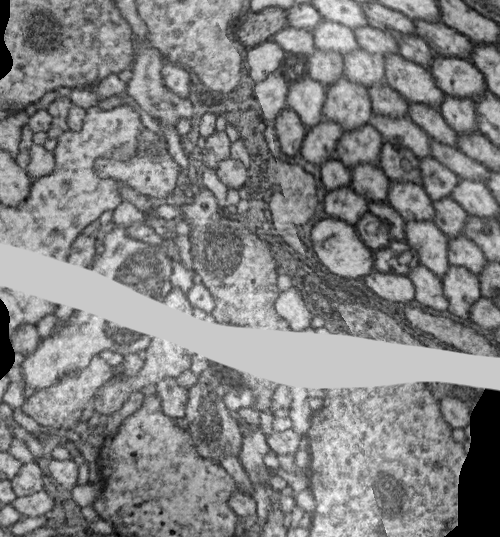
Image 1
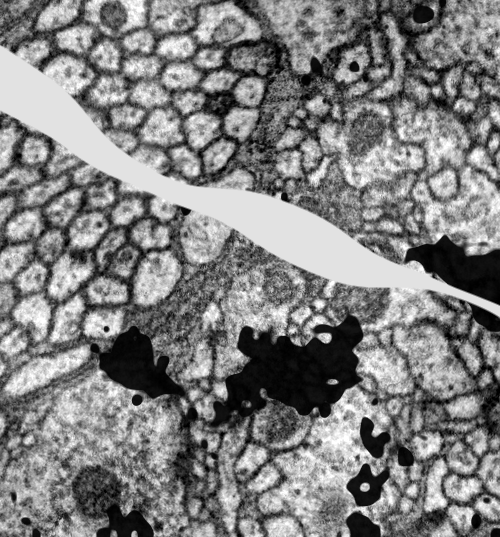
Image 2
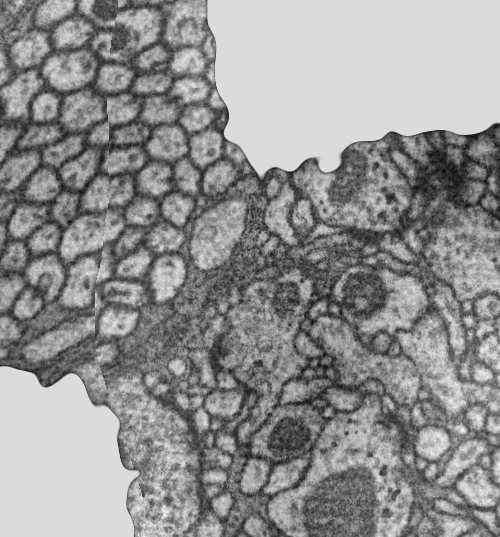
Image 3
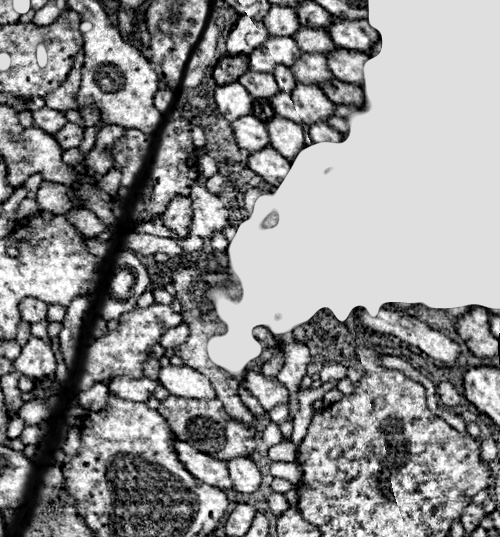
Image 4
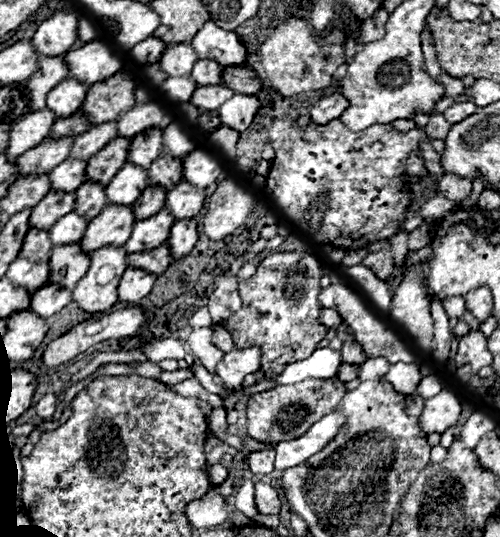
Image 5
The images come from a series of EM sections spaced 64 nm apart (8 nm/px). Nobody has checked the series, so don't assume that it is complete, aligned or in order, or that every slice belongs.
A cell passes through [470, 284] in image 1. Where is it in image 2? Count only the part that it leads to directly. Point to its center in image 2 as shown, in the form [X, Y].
[35, 314]

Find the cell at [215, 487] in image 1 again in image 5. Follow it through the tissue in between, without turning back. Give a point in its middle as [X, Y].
[348, 493]

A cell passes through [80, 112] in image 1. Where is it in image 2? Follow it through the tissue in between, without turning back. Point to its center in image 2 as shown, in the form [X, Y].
[450, 80]

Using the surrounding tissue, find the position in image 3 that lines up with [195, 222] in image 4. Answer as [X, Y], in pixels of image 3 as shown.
[288, 233]

